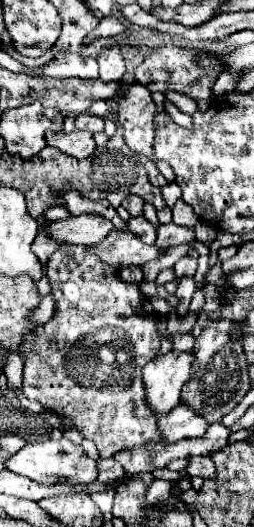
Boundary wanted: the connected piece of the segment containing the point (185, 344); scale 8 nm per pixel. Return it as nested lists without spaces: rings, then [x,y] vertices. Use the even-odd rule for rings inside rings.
[[[174,333],[172,335],[172,343],[174,343],[174,349],[176,351],[192,351],[194,347],[194,337],[188,333],[188,335],[182,335],[182,333]]]

